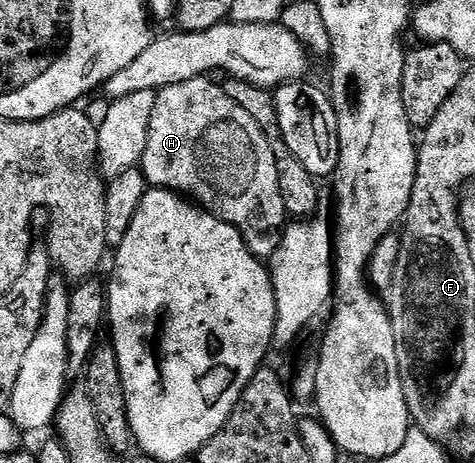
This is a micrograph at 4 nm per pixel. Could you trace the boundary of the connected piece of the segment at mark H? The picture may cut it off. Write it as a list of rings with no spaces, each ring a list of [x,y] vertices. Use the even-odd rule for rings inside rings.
[[[209,76],[172,83],[157,90],[140,168],[153,188],[169,189],[236,227],[252,255],[268,259],[278,249],[288,224],[288,214],[280,197],[276,155],[272,155],[272,147],[268,147],[268,139],[264,139],[264,131],[260,131],[256,119],[233,99],[228,99],[225,88]]]

